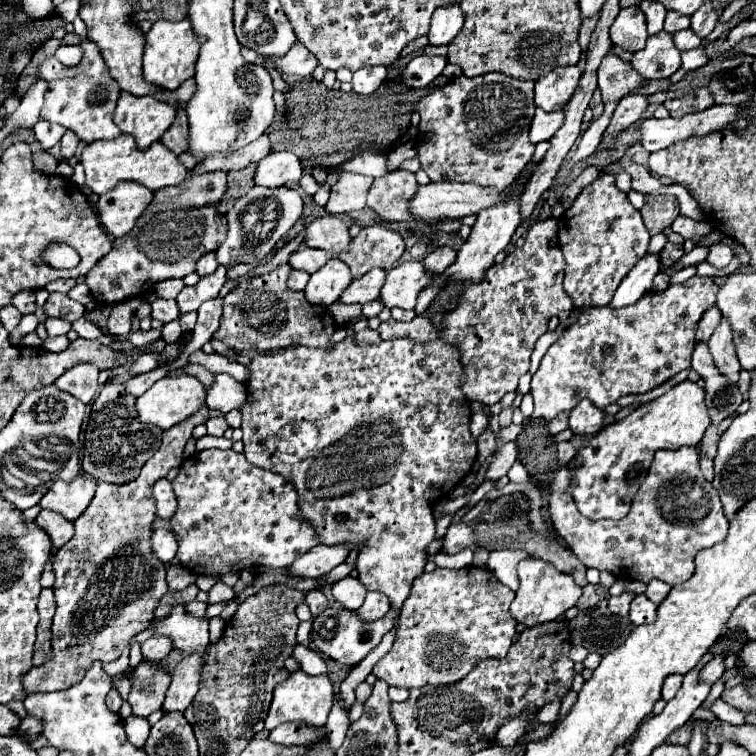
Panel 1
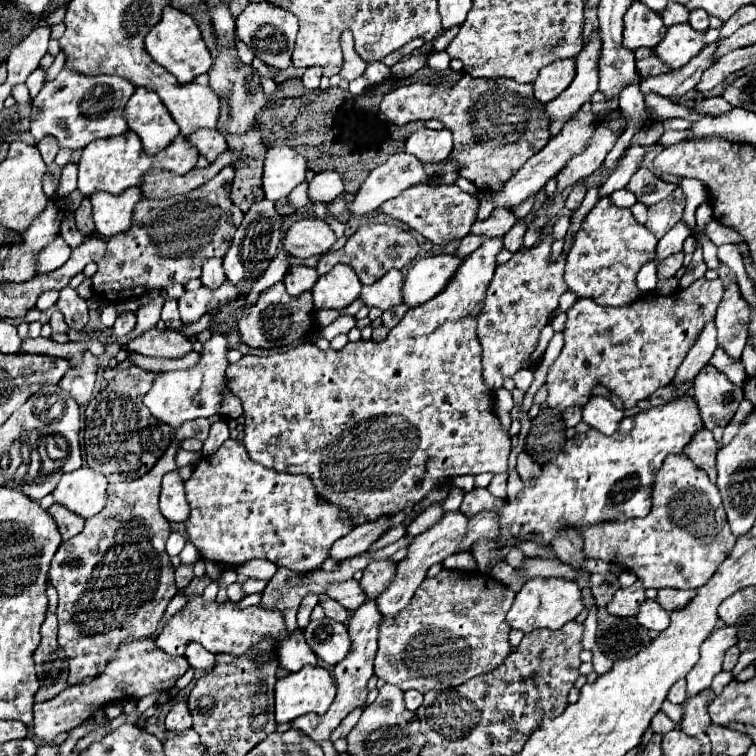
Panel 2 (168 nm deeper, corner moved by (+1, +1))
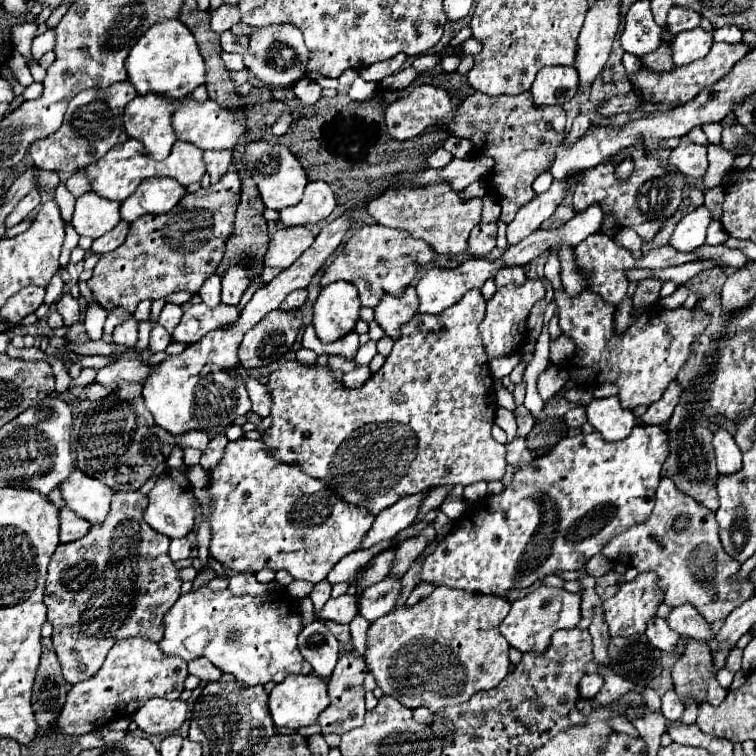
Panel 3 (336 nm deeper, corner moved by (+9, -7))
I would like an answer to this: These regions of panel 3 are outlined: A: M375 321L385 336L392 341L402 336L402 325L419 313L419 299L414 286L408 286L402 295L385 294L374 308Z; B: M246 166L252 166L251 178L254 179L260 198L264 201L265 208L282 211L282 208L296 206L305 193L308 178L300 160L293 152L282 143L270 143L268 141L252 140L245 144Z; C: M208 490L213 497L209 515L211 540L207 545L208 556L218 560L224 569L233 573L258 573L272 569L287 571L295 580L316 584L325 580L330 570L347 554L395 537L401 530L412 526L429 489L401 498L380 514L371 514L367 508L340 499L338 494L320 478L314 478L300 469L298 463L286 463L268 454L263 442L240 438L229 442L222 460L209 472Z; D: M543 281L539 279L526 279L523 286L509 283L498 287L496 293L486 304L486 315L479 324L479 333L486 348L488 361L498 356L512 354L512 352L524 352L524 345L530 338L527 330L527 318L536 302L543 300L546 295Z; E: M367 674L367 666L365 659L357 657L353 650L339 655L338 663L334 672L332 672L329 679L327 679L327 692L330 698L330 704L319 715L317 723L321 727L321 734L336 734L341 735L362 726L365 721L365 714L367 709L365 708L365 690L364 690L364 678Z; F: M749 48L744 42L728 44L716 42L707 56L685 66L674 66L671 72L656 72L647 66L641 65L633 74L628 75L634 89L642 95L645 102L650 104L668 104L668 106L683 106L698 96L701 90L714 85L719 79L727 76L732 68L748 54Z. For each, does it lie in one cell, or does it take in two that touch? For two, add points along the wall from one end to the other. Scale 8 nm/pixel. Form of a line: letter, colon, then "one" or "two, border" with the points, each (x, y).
A: one
B: one
C: two, border (376, 515), (370, 529), (362, 539), (361, 548)
D: one
E: one
F: one

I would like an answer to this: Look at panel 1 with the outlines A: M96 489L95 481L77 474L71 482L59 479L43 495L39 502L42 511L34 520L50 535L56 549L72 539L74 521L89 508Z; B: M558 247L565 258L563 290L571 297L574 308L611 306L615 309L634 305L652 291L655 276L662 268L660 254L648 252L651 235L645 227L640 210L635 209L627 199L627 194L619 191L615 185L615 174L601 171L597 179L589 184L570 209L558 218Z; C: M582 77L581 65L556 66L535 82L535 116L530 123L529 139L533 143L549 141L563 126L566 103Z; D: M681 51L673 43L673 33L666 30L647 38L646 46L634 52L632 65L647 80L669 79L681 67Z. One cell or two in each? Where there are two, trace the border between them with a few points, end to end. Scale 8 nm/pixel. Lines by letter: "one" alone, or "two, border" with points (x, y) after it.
A: two, border (42, 508), (55, 510), (73, 522)
B: two, border (648, 252), (620, 281), (608, 303), (609, 305)
C: two, border (565, 105), (559, 104), (549, 111), (540, 107), (536, 108)
D: one

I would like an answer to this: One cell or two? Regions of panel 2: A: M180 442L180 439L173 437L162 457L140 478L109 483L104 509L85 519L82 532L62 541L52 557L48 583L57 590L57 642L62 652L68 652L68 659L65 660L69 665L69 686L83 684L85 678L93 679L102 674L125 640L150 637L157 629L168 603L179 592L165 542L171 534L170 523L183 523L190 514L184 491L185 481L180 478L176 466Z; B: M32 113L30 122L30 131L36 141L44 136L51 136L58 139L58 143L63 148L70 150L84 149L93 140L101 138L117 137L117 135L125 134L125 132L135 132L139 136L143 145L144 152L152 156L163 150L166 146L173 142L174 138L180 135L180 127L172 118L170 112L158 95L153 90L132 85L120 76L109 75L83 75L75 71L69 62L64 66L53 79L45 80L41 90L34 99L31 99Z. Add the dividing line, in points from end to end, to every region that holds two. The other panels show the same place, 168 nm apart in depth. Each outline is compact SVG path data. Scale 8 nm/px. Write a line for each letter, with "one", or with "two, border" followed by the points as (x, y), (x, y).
A: two, border (177, 469), (168, 471), (162, 477), (158, 495), (159, 511), (170, 522)
B: two, border (136, 88), (129, 96), (122, 110), (122, 116), (129, 130)

